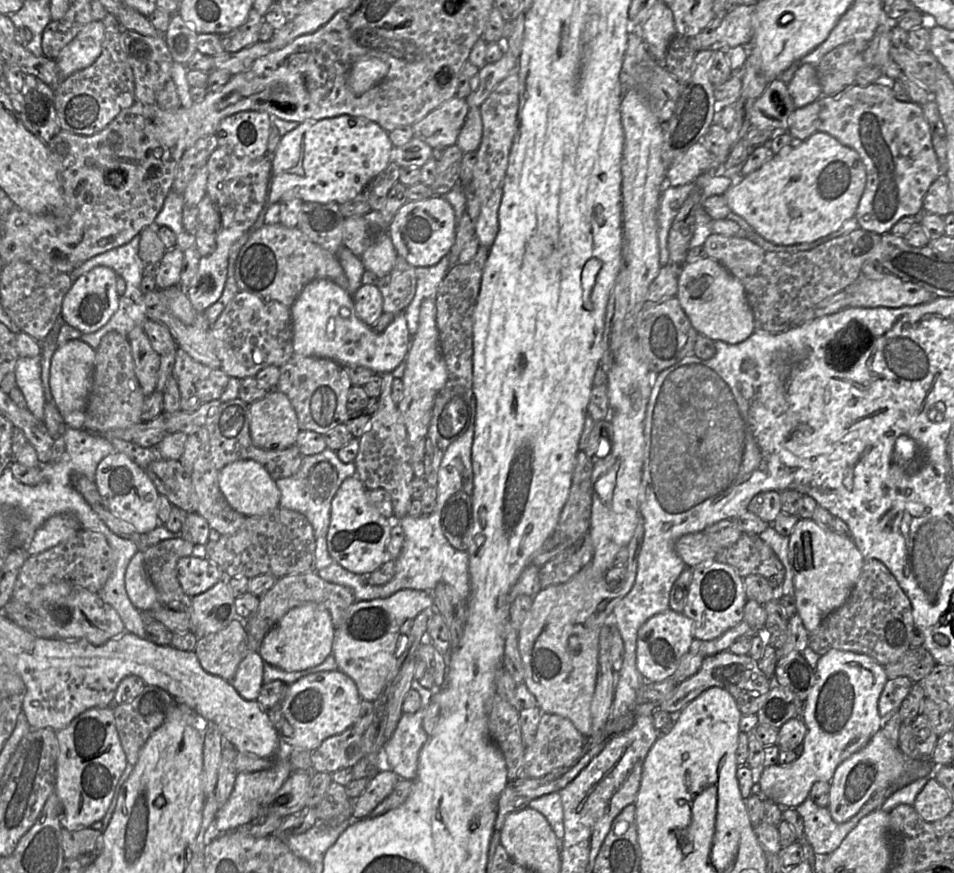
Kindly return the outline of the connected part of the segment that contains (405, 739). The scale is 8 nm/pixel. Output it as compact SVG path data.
M413 679L411 688L421 696L420 708L414 713L403 713L392 735L384 744L390 769L399 778L414 780L417 777L421 749L429 735L423 728L423 718L435 689L423 687L419 680Z

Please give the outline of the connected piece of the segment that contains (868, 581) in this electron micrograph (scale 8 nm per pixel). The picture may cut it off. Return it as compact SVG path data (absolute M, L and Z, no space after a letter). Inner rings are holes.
M866 559L860 576L846 602L828 614L819 627L809 634L808 646L819 656L831 650L864 654L882 666L897 662L910 647L914 622L911 603L888 568L877 559Z

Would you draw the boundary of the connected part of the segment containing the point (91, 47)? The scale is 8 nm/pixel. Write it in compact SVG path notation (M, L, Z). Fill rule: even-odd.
M92 20L61 50L54 60L63 79L97 60L102 51L105 28L102 20Z

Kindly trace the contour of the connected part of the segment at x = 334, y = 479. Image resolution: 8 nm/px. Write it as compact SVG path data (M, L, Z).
M326 448L319 454L303 456L301 466L294 475L275 480L281 494L279 506L303 514L313 527L316 542L316 572L335 562L327 548L331 503L342 482L355 475L356 466L354 462L344 463L338 458L336 451Z

